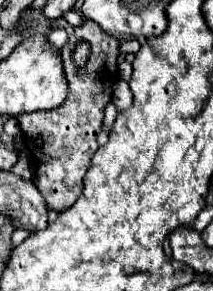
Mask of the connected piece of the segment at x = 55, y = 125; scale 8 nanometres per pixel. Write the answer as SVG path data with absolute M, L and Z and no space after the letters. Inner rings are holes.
M83 17L83 25L75 27L73 35L61 47L61 61L63 61L63 69L69 85L67 101L63 101L59 109L43 111L45 123L39 117L33 119L35 127L39 129L39 135L43 137L41 157L37 159L37 171L35 171L33 183L45 197L49 209L65 211L77 201L77 197L83 191L83 175L89 169L89 161L99 147L97 135L101 133L103 109L111 101L113 85L117 83L119 45L121 45L119 39L111 37L109 33L103 33L103 29L95 25L95 21ZM79 39L85 39L91 43L91 59L87 61L83 71L75 71L75 65L71 61L71 51L75 47L75 41Z

